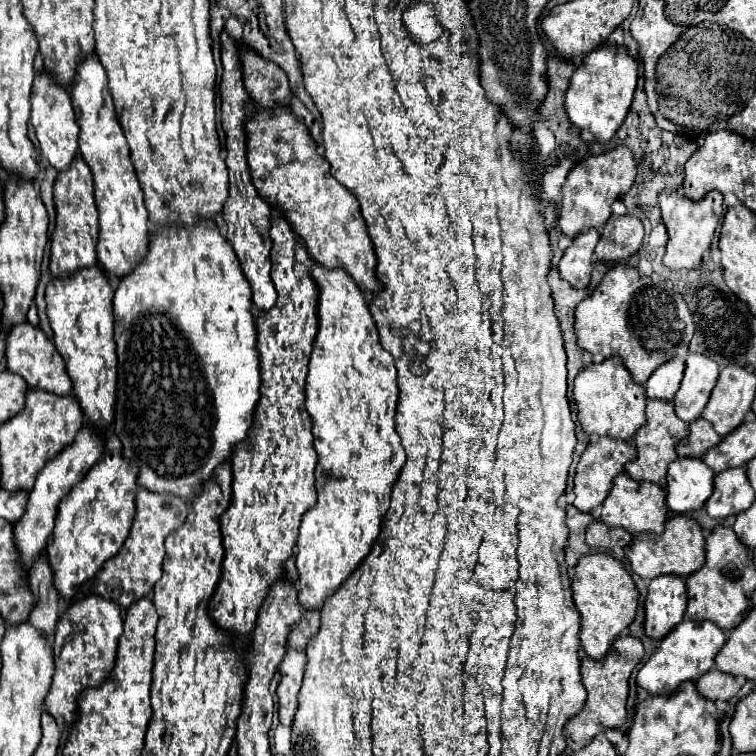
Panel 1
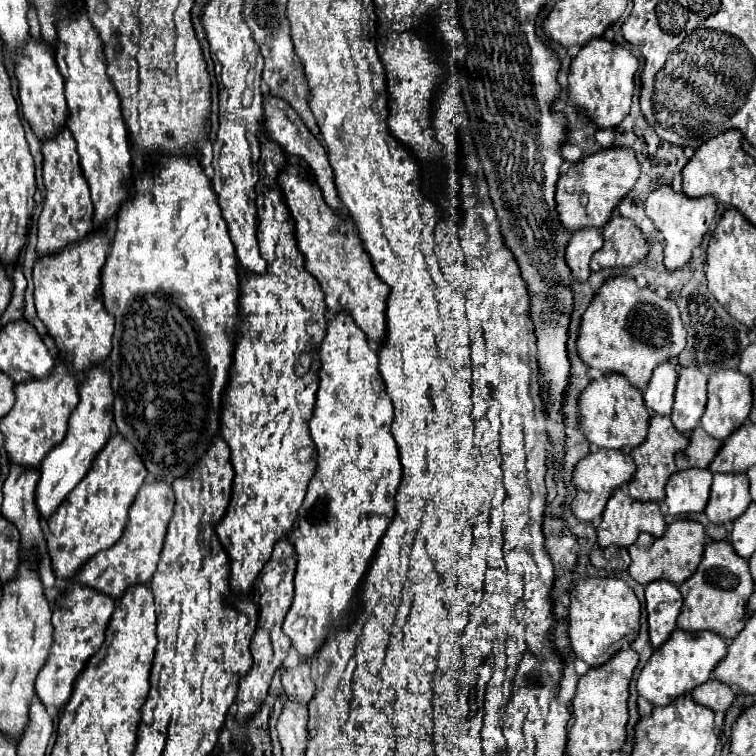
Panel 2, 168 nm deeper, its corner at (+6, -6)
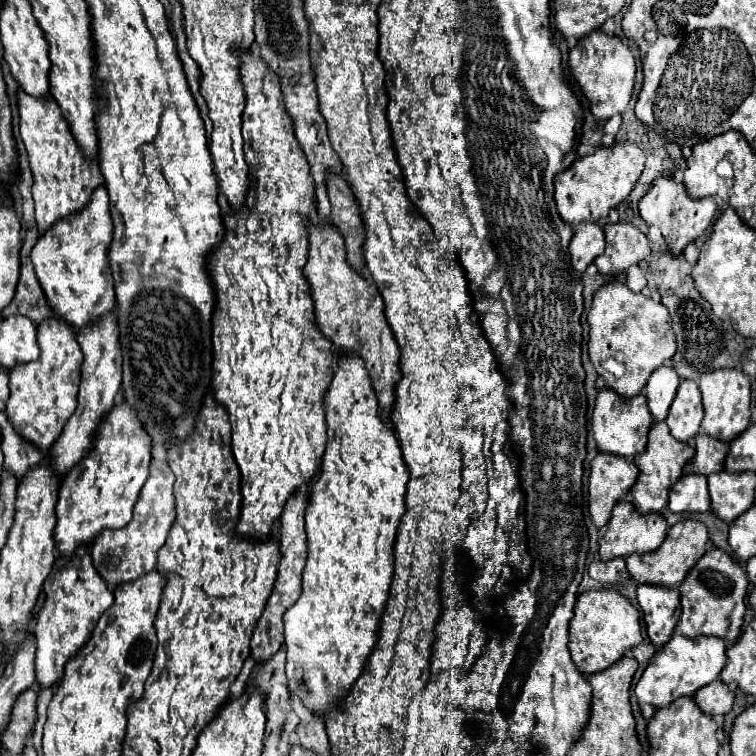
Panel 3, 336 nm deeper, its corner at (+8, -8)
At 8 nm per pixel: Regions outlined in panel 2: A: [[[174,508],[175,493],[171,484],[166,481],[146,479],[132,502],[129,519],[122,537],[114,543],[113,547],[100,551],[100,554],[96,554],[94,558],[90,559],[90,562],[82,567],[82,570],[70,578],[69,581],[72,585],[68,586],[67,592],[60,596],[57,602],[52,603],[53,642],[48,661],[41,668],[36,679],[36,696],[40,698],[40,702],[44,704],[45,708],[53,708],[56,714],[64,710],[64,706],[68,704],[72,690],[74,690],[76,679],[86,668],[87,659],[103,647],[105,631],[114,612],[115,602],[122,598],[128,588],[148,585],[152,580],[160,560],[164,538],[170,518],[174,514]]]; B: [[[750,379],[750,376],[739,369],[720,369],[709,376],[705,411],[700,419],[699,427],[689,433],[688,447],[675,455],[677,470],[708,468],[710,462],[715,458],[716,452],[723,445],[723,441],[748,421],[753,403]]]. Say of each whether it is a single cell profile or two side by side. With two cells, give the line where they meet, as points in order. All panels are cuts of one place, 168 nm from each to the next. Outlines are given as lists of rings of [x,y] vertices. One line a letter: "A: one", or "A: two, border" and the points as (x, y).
A: two, border (72, 584), (78, 583), (90, 586), (95, 590), (108, 594), (115, 601)
B: two, border (699, 427), (711, 436), (722, 442)

